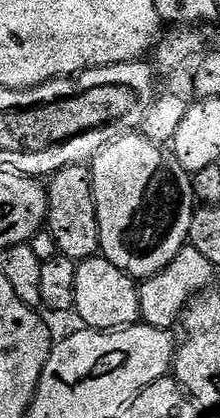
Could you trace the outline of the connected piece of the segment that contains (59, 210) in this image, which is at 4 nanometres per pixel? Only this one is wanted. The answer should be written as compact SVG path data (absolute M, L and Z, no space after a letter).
M77 163L54 172L48 183L48 230L56 241L60 255L81 261L93 259L99 254L100 225L89 166Z

